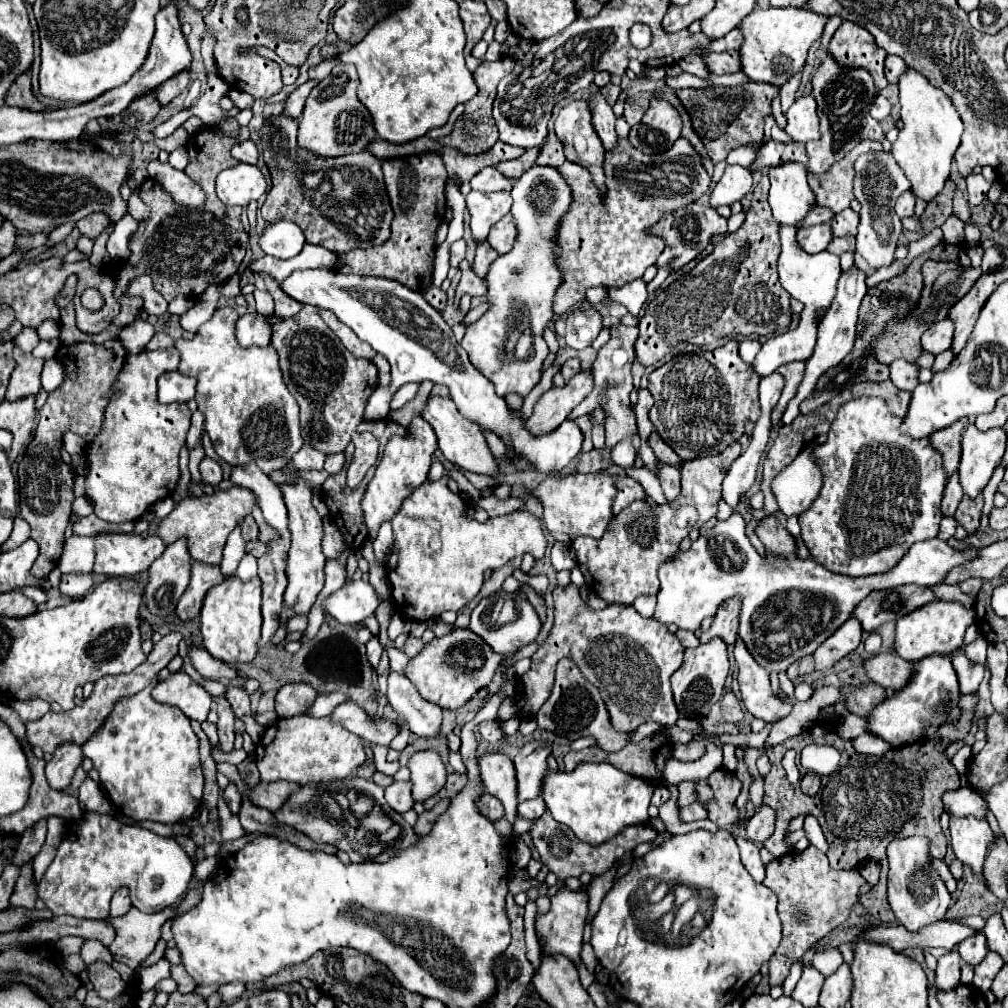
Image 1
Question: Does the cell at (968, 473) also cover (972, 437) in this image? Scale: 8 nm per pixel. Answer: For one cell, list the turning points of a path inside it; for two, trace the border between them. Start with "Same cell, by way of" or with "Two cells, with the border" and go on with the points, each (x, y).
Same cell, by way of (967, 456)

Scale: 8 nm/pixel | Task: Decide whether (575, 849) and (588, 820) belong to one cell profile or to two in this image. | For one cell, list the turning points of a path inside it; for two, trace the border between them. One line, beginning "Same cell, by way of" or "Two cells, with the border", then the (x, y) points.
Two cells, with the border (558, 822), (571, 828), (579, 840), (591, 844), (591, 846), (600, 846), (610, 839)

